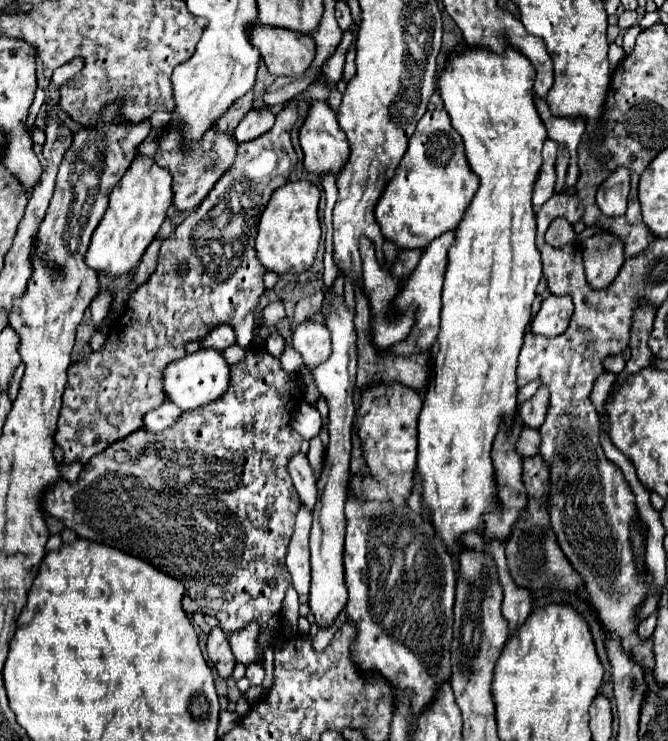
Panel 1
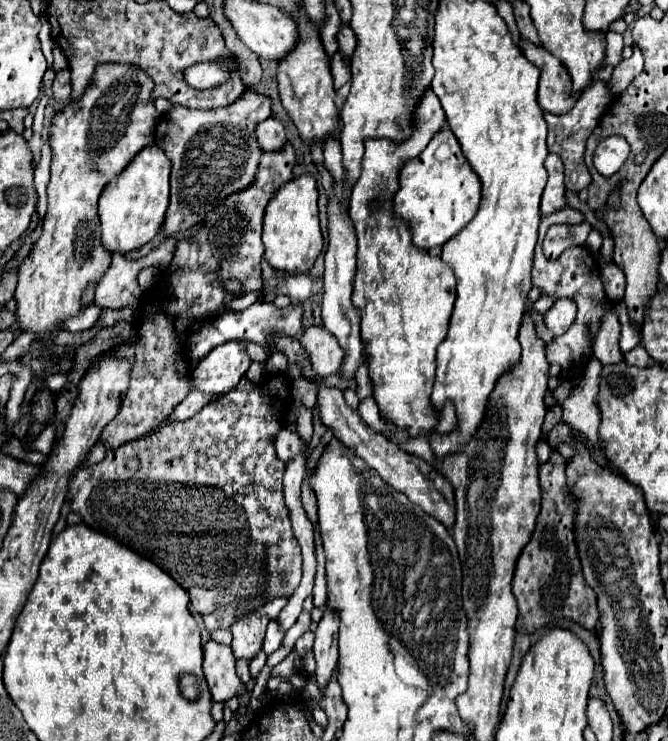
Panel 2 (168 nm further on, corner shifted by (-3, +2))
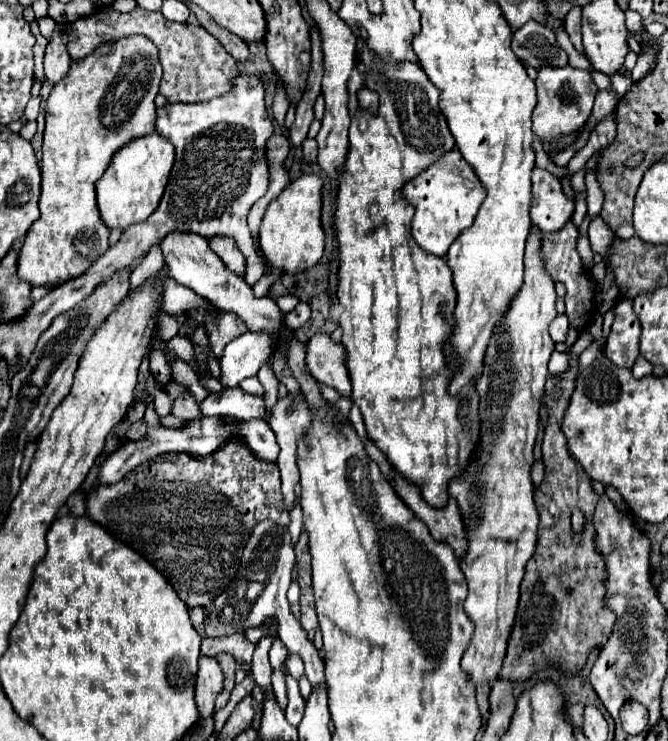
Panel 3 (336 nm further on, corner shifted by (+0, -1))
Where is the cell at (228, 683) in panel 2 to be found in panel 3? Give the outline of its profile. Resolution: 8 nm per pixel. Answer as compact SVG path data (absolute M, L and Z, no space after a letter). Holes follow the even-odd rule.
M215 657L199 659L199 673L195 679L195 703L199 707L199 715L211 717L215 707L215 697L223 689L223 673Z

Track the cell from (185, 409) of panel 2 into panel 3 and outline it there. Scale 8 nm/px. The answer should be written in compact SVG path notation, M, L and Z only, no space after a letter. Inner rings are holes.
M241 387L223 389L221 393L209 393L209 397L199 403L199 407L207 417L233 417L239 421L265 415L263 399L243 391Z

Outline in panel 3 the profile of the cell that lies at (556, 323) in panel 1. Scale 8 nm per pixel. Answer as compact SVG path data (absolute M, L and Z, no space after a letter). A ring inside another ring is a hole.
M559 315L553 323L551 323L551 337L555 343L563 343L565 337L567 337L567 331L569 331L569 321L567 321L567 315Z

